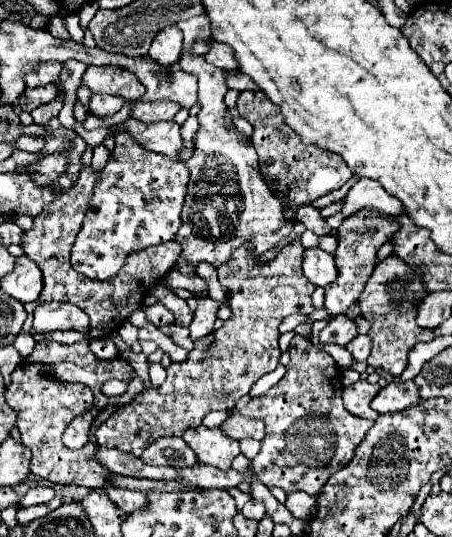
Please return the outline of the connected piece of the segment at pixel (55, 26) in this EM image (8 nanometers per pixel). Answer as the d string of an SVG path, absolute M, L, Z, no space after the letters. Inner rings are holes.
M52 17L52 19L48 21L48 31L50 31L54 37L60 37L60 39L68 39L68 37L70 37L68 31L66 31L66 27L64 27L62 17Z

